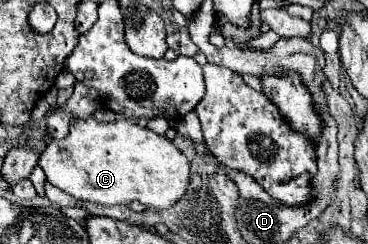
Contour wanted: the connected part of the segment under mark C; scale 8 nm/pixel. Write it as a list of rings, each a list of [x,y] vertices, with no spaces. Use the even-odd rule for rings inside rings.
[[[71,117],[69,121],[69,133],[67,137],[63,139],[51,139],[47,143],[47,147],[43,149],[43,153],[39,155],[39,167],[45,171],[45,177],[51,185],[59,187],[61,191],[73,195],[75,199],[81,199],[81,201],[91,201],[91,203],[99,203],[99,205],[129,205],[131,201],[139,201],[143,203],[145,207],[153,207],[153,209],[163,209],[163,207],[171,207],[175,201],[179,201],[183,195],[185,195],[185,189],[189,185],[189,161],[187,157],[167,139],[167,137],[161,137],[157,133],[153,133],[151,129],[147,127],[141,127],[139,123],[133,123],[131,119],[117,119],[113,123],[99,123],[95,121],[93,117],[89,119],[79,119],[79,117]]]

